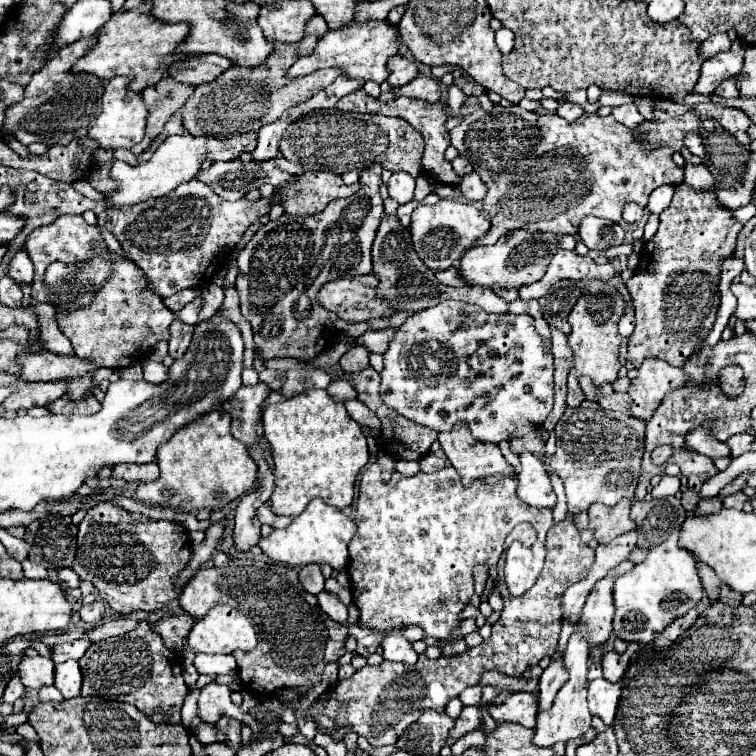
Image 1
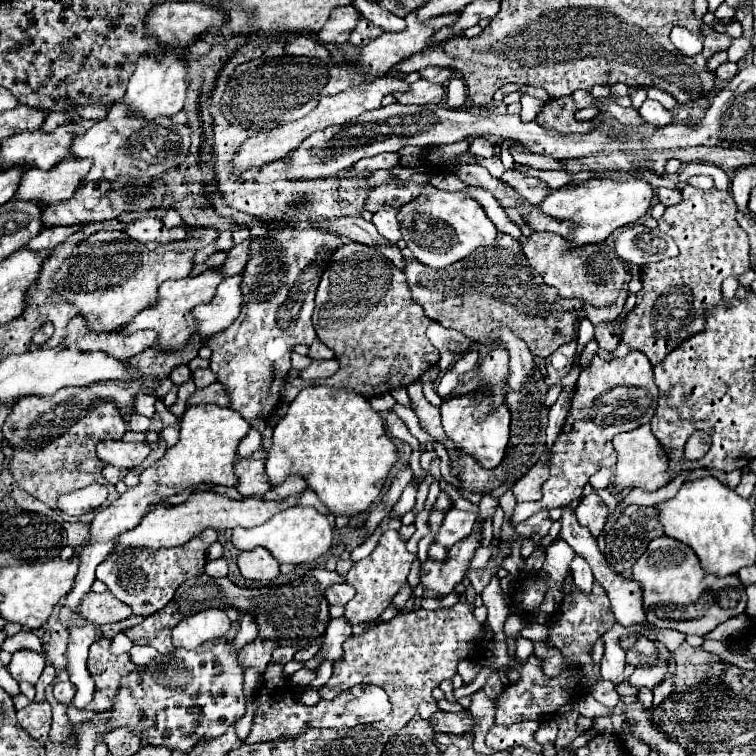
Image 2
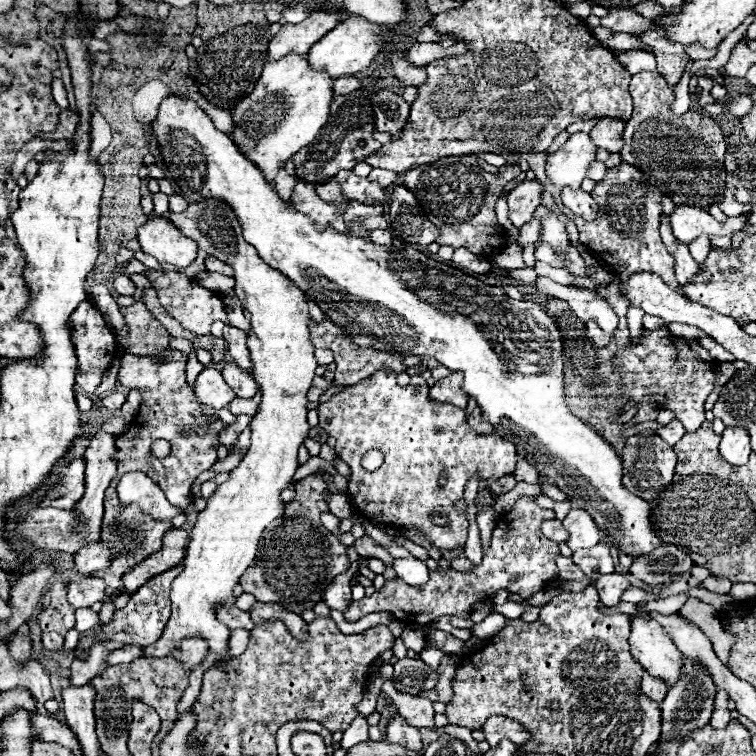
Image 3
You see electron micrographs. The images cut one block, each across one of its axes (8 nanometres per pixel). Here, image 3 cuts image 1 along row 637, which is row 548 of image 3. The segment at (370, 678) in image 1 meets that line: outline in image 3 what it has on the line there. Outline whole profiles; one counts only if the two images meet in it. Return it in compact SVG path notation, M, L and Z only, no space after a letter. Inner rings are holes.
M520 498L514 508L500 516L496 528L492 532L490 550L484 556L482 564L470 572L456 572L456 570L432 570L430 580L424 586L408 586L400 578L386 580L386 586L380 592L374 592L370 598L362 598L358 602L348 604L346 620L356 622L370 612L392 612L398 620L412 618L414 614L428 614L434 620L438 616L460 616L470 618L470 610L474 604L490 598L498 590L508 590L528 598L548 586L558 576L556 558L560 556L558 542L550 542L540 526L544 520L554 520L554 510L538 508L536 504L528 504L528 498Z

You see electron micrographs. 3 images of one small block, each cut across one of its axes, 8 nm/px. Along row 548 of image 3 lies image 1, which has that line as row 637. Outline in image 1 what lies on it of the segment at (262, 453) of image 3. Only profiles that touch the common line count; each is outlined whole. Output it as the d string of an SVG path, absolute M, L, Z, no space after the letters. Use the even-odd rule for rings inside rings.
M218 604L208 614L194 622L188 634L188 646L194 652L206 654L232 654L234 650L254 650L258 644L254 626L250 620L226 606Z

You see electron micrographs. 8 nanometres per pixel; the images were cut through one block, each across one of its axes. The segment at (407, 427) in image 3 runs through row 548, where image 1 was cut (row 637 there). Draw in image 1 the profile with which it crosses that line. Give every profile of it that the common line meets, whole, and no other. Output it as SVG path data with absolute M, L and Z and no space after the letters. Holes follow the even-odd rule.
M370 462L360 478L360 496L358 496L358 504L356 504L356 516L354 516L354 522L358 526L358 532L356 536L350 540L348 544L348 550L350 550L350 560L348 560L348 576L350 576L350 582L352 582L352 600L354 604L358 606L360 610L360 626L362 628L370 628L370 630L388 630L388 628L396 628L396 626L420 626L428 636L434 636L438 640L454 640L452 632L460 626L458 622L458 614L466 608L470 596L474 594L474 580L472 580L472 568L476 564L496 564L502 550L504 550L504 540L506 536L512 532L512 528L520 522L532 522L536 534L538 534L538 540L542 540L544 544L544 538L546 538L546 532L550 530L552 526L552 512L546 510L546 508L532 508L528 504L524 504L522 500L518 500L516 496L516 478L506 478L494 486L486 484L486 482L480 482L476 480L474 484L462 484L458 472L448 466L440 472L434 472L434 474L416 474L416 476L404 476L400 472L394 472L392 478L388 482L382 482L382 476L380 476L380 466L376 462Z

